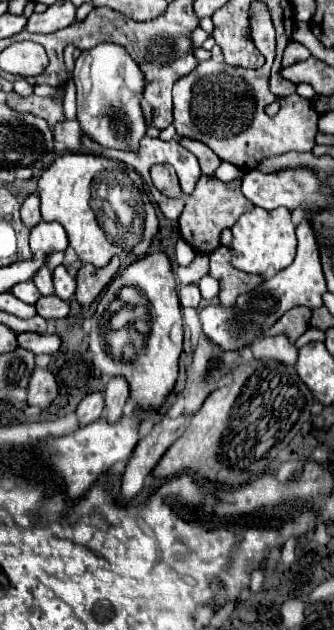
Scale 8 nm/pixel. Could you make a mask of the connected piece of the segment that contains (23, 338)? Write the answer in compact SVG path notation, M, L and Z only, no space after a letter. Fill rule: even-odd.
M19 333L17 335L19 347L39 355L39 353L57 353L61 347L59 335L47 335L47 333Z

